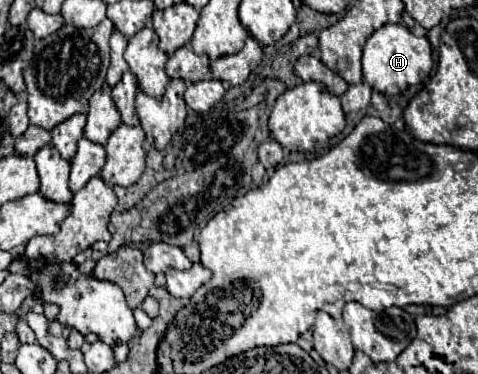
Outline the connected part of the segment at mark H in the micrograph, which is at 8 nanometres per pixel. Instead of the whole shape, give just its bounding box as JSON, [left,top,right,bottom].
[363,25,431,95]

